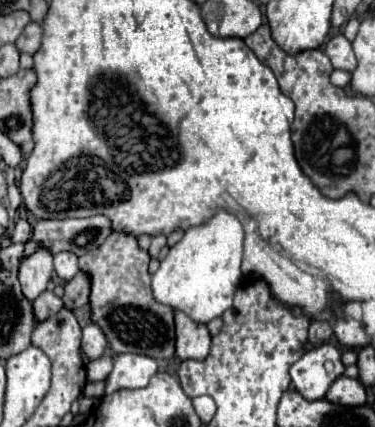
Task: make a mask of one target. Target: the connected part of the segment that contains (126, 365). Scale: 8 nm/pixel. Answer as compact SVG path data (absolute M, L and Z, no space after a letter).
M119 354L113 362L111 374L103 380L105 394L113 394L123 388L145 388L149 378L157 372L159 364L143 354Z

